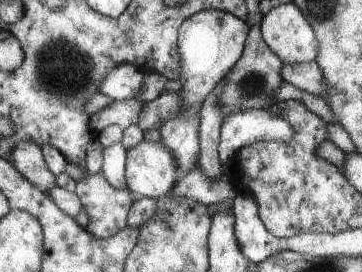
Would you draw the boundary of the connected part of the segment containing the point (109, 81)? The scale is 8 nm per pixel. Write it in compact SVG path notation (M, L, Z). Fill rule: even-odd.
M131 64L115 66L99 84L99 93L114 100L134 100L143 91L145 73Z

